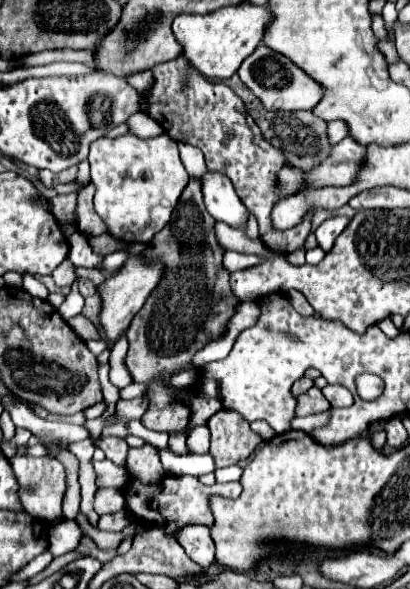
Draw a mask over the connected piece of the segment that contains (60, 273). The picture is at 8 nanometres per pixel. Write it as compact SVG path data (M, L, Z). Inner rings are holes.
M66 258L56 267L56 271L52 273L52 277L54 277L54 281L56 281L58 287L62 287L62 289L64 289L64 287L71 287L76 279L75 266Z

